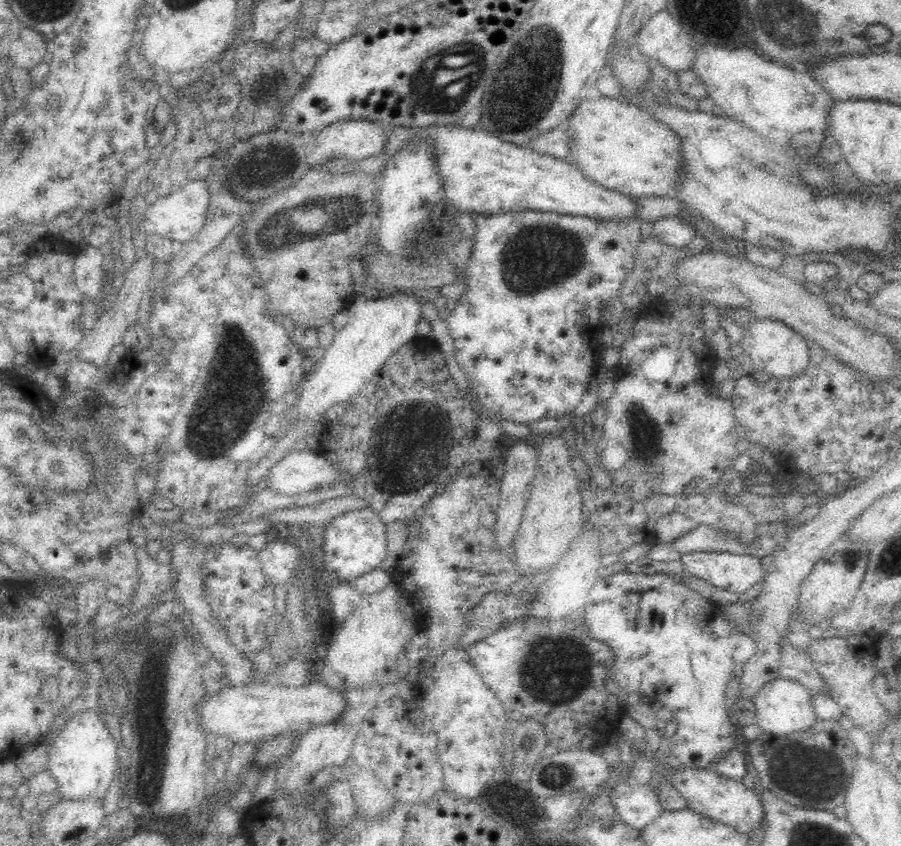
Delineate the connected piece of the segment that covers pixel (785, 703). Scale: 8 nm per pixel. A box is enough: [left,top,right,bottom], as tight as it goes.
[743,676,818,735]

